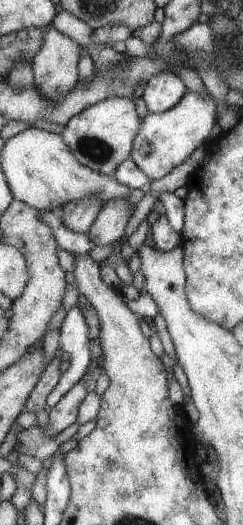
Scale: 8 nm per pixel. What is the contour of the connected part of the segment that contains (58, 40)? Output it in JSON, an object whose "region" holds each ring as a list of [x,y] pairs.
{"region":[[[52,24],[44,34],[43,46],[34,56],[32,69],[34,84],[40,94],[51,101],[61,101],[75,88],[78,82],[78,62],[80,59],[80,44],[71,37],[65,36]]]}

